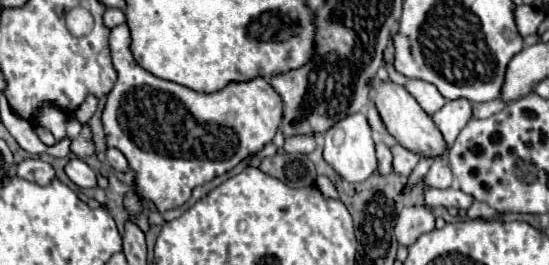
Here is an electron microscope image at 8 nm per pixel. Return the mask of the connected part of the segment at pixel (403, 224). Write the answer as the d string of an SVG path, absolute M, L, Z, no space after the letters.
M426 206L404 208L396 220L396 240L402 246L410 246L420 234L434 230L434 214Z

